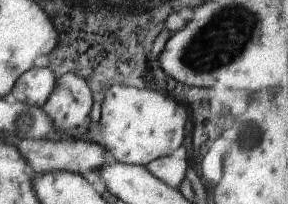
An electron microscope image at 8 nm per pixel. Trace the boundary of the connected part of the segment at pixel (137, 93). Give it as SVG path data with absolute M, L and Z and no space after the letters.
M121 83L107 87L101 104L100 123L92 125L88 135L73 139L92 141L119 162L145 166L161 157L179 154L184 142L186 109L166 94L150 88L139 89Z

